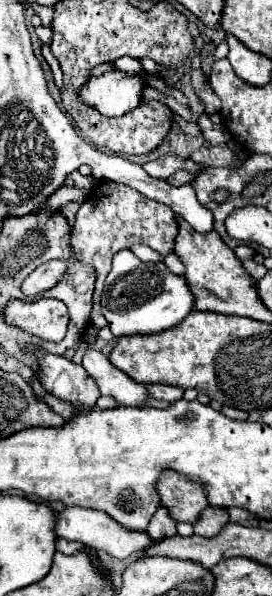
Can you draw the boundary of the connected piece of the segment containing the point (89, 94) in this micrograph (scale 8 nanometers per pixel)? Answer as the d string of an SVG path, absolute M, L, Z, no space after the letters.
M111 70L97 78L89 78L89 82L77 90L77 96L83 104L93 106L107 118L123 116L143 104L143 90L147 88L145 76L151 74Z

